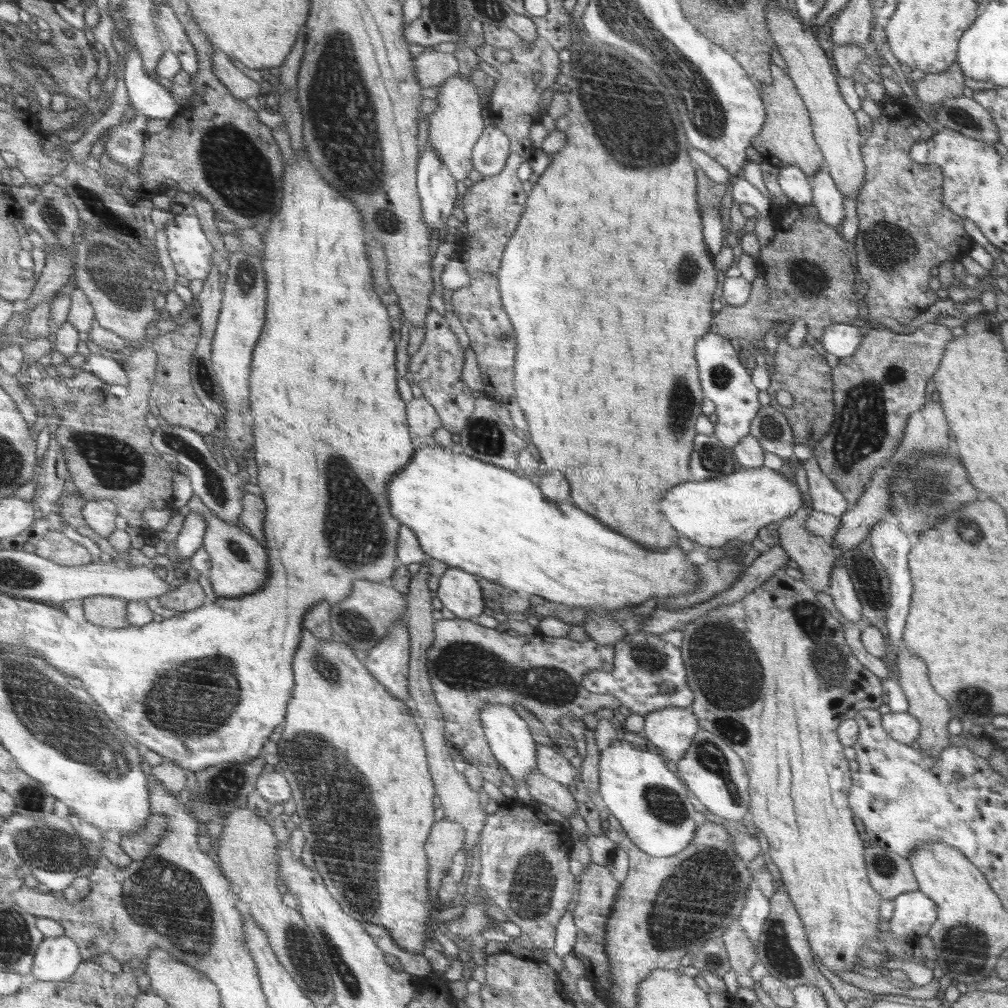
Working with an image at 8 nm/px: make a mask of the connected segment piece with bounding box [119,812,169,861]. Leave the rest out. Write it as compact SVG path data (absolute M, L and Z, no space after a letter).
M154 812L145 820L145 827L122 835L119 845L132 861L141 861L161 841L168 821L163 814Z

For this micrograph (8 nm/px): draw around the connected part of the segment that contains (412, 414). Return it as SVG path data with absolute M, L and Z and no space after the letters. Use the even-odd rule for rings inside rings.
M422 396L409 402L409 425L413 437L422 442L432 437L435 430L441 427L441 420L436 409Z

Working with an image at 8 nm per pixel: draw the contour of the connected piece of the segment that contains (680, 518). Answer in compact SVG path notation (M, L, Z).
M765 468L758 469L742 469L732 472L732 474L712 480L704 480L704 482L686 482L686 484L678 484L678 488L670 488L670 492L666 492L666 500L662 500L660 504L660 512L666 516L666 520L670 520L670 526L678 528L678 532L686 538L690 538L708 548L732 548L739 546L747 550L752 540L758 534L758 528L772 524L772 522L780 522L789 519L790 516L800 510L800 504L803 499L800 498L798 488L788 482L790 478L786 474L778 474L778 471Z

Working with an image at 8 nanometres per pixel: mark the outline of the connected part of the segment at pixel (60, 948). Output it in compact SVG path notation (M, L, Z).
M65 934L56 938L45 938L37 949L29 979L54 982L73 976L80 967L80 962L83 962L80 958L81 952L78 952L78 946L74 942Z

